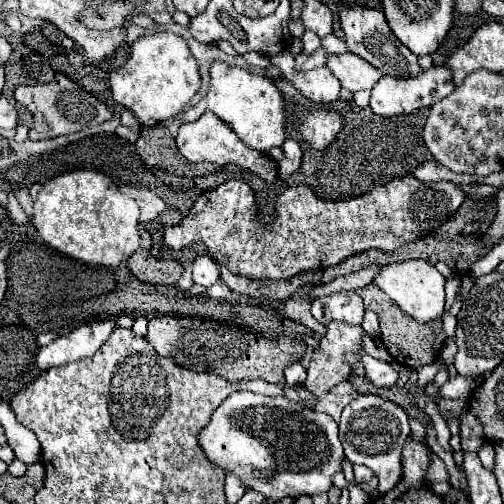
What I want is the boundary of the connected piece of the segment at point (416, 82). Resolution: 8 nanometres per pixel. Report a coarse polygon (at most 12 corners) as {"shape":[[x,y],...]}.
{"shape":[[432,66],[416,78],[382,76],[370,108],[410,114],[446,98],[450,70]]}

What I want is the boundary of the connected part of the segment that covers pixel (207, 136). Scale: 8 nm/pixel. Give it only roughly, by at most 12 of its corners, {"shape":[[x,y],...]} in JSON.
{"shape":[[204,112],[176,136],[190,162],[234,162],[266,184],[276,162],[248,148],[234,130]]}

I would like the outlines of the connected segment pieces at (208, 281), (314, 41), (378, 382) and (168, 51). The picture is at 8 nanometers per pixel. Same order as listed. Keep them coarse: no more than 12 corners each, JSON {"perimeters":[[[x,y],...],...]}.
{"perimeters":[[[198,256],[194,284],[208,288],[220,278],[220,266],[210,256]],[[306,30],[302,36],[302,56],[320,50],[320,38]],[[362,352],[366,376],[378,388],[396,386],[402,366]],[[142,36],[110,70],[114,100],[148,128],[202,84],[188,44]]]}

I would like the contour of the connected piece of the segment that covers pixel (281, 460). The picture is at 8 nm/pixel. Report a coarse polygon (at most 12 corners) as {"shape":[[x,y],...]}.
{"shape":[[234,392],[198,432],[216,468],[278,502],[322,494],[338,424]]}

